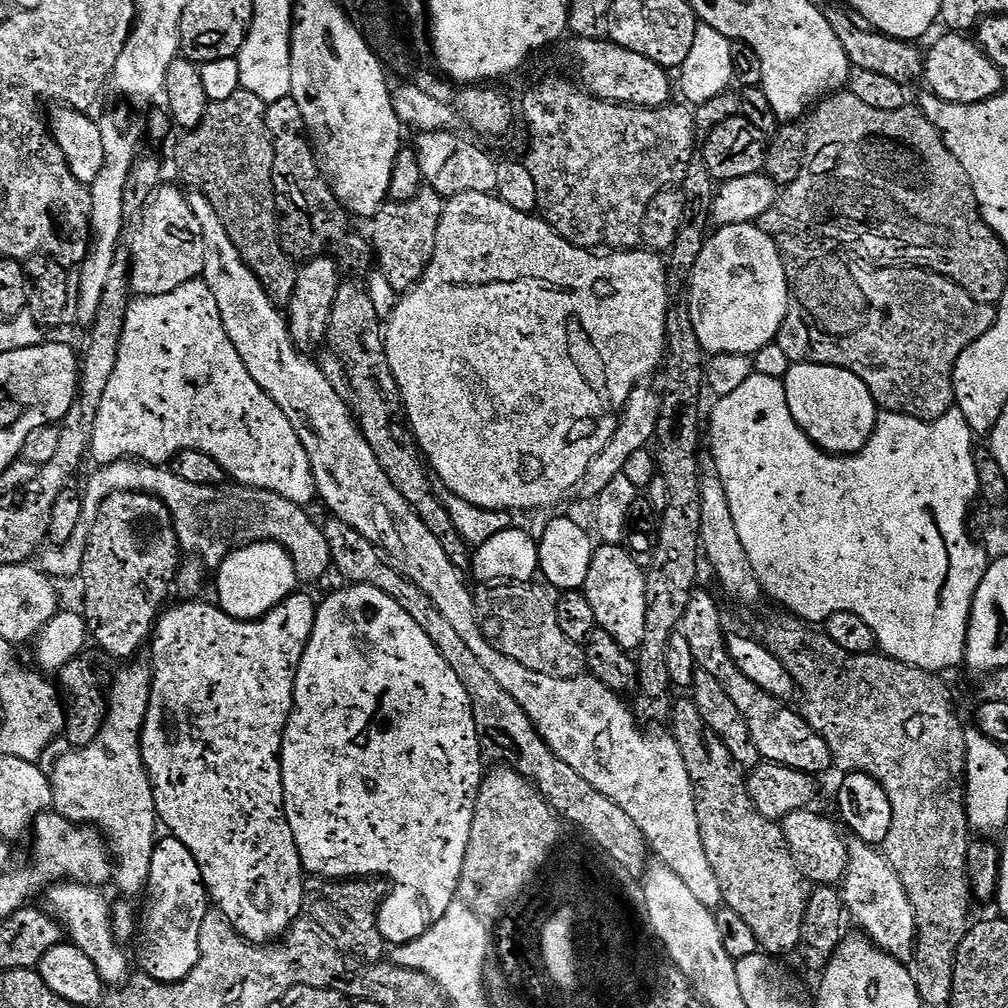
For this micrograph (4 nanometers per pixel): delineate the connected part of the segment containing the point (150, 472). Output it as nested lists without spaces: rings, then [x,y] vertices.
[[[119,460],[119,461],[118,461],[118,462],[114,462],[114,463],[113,463],[113,464],[102,464],[102,465],[99,465],[99,467],[97,467],[97,468],[96,468],[96,469],[95,469],[95,470],[96,470],[96,471],[97,471],[97,472],[96,472],[96,473],[94,473],[94,474],[93,474],[93,476],[92,476],[92,477],[90,477],[90,478],[89,478],[89,480],[88,480],[88,485],[86,485],[86,486],[85,486],[85,487],[84,487],[84,486],[83,486],[83,488],[82,488],[82,495],[83,495],[83,500],[82,500],[82,502],[81,502],[81,520],[80,520],[80,521],[79,521],[79,522],[78,522],[78,524],[77,524],[77,526],[76,526],[76,529],[75,529],[75,530],[74,530],[74,534],[71,534],[71,536],[70,536],[70,540],[69,540],[69,542],[68,542],[68,544],[67,544],[67,545],[66,545],[66,547],[53,547],[53,546],[48,546],[48,547],[45,547],[45,548],[44,548],[44,549],[43,549],[43,552],[42,552],[42,556],[45,556],[45,558],[46,558],[46,559],[48,559],[48,560],[49,560],[49,562],[50,562],[50,563],[52,563],[52,564],[60,564],[60,563],[62,563],[62,562],[63,562],[63,560],[64,560],[64,559],[66,559],[66,558],[67,558],[67,556],[68,556],[68,551],[72,551],[72,552],[73,552],[73,556],[72,556],[72,564],[60,564],[60,565],[58,565],[58,566],[57,566],[57,568],[56,568],[56,572],[57,572],[57,573],[56,573],[56,572],[55,572],[55,575],[56,575],[56,576],[57,576],[57,577],[59,577],[59,576],[58,576],[58,575],[60,575],[60,576],[76,576],[76,577],[79,577],[79,576],[80,576],[80,575],[81,575],[81,572],[82,572],[82,569],[83,569],[83,566],[84,566],[84,551],[85,551],[85,550],[86,550],[86,546],[87,546],[87,545],[88,545],[88,529],[89,529],[89,527],[90,527],[90,525],[92,525],[92,523],[93,523],[93,522],[94,522],[94,518],[95,518],[95,517],[96,517],[96,515],[97,515],[97,514],[98,514],[98,510],[99,510],[99,509],[100,509],[100,507],[101,507],[101,506],[102,506],[102,502],[106,502],[106,498],[107,498],[107,497],[108,497],[108,496],[109,496],[109,495],[110,495],[110,494],[118,494],[118,493],[119,493],[119,492],[145,492],[145,493],[146,493],[146,494],[150,494],[150,495],[151,495],[151,496],[157,496],[157,497],[158,497],[158,498],[159,498],[159,499],[160,499],[160,501],[162,501],[162,503],[163,503],[163,504],[164,504],[164,505],[166,505],[166,506],[167,506],[167,508],[168,508],[168,513],[170,513],[170,515],[172,515],[172,526],[173,526],[173,528],[175,528],[175,529],[176,529],[176,538],[177,538],[177,540],[179,540],[179,541],[180,541],[180,546],[181,546],[181,549],[183,549],[183,551],[184,551],[184,552],[185,552],[185,553],[188,553],[188,552],[192,552],[192,551],[196,551],[196,552],[197,552],[197,554],[198,554],[198,555],[200,555],[200,557],[198,557],[198,560],[199,560],[199,563],[200,563],[200,564],[201,564],[201,565],[203,565],[203,567],[204,567],[204,568],[205,568],[205,569],[208,569],[208,570],[215,570],[215,569],[217,569],[217,568],[219,568],[219,566],[220,566],[220,563],[221,563],[221,562],[222,562],[222,561],[224,561],[224,559],[226,559],[226,558],[227,558],[227,556],[229,556],[229,554],[231,554],[231,552],[232,552],[232,551],[233,551],[233,550],[234,550],[234,549],[235,549],[235,548],[240,548],[240,547],[241,547],[241,546],[242,546],[242,545],[243,545],[243,544],[253,544],[253,543],[254,543],[254,542],[274,542],[274,543],[275,543],[275,544],[281,544],[281,545],[282,545],[282,547],[284,547],[284,549],[286,549],[286,551],[287,551],[287,552],[288,552],[288,553],[289,553],[289,554],[290,554],[290,558],[291,558],[291,559],[292,559],[292,561],[293,561],[293,562],[294,562],[294,570],[295,570],[295,571],[296,571],[296,578],[297,578],[297,581],[299,581],[299,583],[300,583],[300,584],[301,584],[301,585],[304,585],[304,584],[312,584],[312,583],[314,583],[314,582],[315,582],[315,580],[320,580],[320,579],[322,579],[322,578],[323,578],[323,576],[324,576],[324,575],[326,575],[326,574],[327,574],[327,572],[328,572],[328,568],[329,568],[329,572],[330,572],[330,569],[331,569],[331,568],[332,568],[332,567],[333,567],[333,562],[332,562],[332,555],[331,555],[331,554],[330,554],[330,546],[329,546],[329,545],[328,545],[328,543],[327,543],[327,542],[326,542],[326,538],[325,538],[325,537],[324,537],[324,530],[323,530],[323,527],[321,527],[321,525],[320,525],[320,524],[319,524],[319,523],[317,523],[317,524],[315,524],[315,522],[314,522],[314,521],[312,521],[312,520],[311,520],[311,518],[310,518],[310,517],[308,517],[308,516],[307,516],[307,514],[306,514],[306,513],[304,513],[304,512],[307,512],[307,511],[305,511],[305,509],[304,509],[304,508],[303,508],[303,507],[301,507],[301,505],[298,505],[298,504],[295,504],[295,503],[294,503],[294,502],[290,502],[290,501],[289,501],[289,500],[287,500],[287,499],[286,499],[286,498],[282,498],[282,497],[281,497],[281,496],[279,496],[279,495],[278,495],[278,494],[274,494],[274,493],[273,493],[273,492],[271,492],[271,491],[270,491],[270,490],[262,490],[262,489],[261,489],[261,488],[245,488],[245,487],[244,487],[244,485],[243,485],[243,484],[238,484],[238,483],[235,483],[235,482],[223,482],[223,483],[221,483],[221,484],[219,484],[219,485],[217,485],[217,486],[214,486],[214,485],[195,485],[195,484],[193,484],[193,483],[189,483],[189,482],[184,482],[184,481],[183,481],[183,480],[182,480],[182,478],[178,478],[178,477],[176,477],[176,476],[175,476],[175,474],[173,474],[173,472],[171,472],[171,471],[170,471],[170,470],[169,470],[169,469],[168,469],[168,468],[167,468],[167,467],[164,467],[164,466],[157,466],[157,465],[154,465],[154,464],[145,464],[145,463],[143,463],[143,462],[140,462],[140,463],[137,463],[137,461],[134,461],[134,460]]]

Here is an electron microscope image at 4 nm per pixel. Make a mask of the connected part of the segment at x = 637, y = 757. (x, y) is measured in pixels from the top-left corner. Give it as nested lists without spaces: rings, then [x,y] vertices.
[[[189,191],[187,198],[190,210],[194,210],[194,218],[198,218],[198,226],[202,226],[202,238],[206,246],[202,278],[206,286],[210,286],[214,299],[218,302],[218,311],[222,313],[222,326],[226,326],[226,334],[230,342],[234,342],[238,358],[242,358],[246,370],[250,370],[250,378],[254,378],[254,382],[258,382],[265,394],[280,407],[282,414],[290,418],[290,426],[294,426],[310,458],[319,499],[324,499],[325,506],[332,511],[329,513],[335,519],[346,522],[346,526],[358,530],[358,534],[362,534],[374,547],[380,549],[393,568],[397,568],[414,586],[418,586],[418,590],[422,590],[422,594],[426,594],[426,598],[430,598],[434,606],[438,606],[439,612],[450,621],[451,628],[466,642],[467,649],[482,662],[483,669],[529,716],[530,722],[553,754],[576,770],[595,790],[617,803],[637,823],[655,859],[668,866],[674,874],[678,874],[703,906],[711,910],[721,907],[724,895],[718,886],[718,878],[714,878],[710,858],[706,858],[706,850],[702,846],[692,776],[686,770],[676,739],[667,731],[645,730],[641,727],[633,709],[628,704],[624,705],[620,701],[623,699],[617,693],[611,692],[591,674],[563,680],[526,670],[522,662],[506,658],[506,654],[502,654],[484,637],[478,626],[473,589],[468,589],[461,569],[456,568],[454,562],[450,562],[450,554],[442,550],[442,542],[438,542],[438,538],[434,538],[434,534],[426,530],[426,522],[422,522],[422,518],[414,514],[410,502],[406,502],[406,498],[402,498],[402,494],[394,490],[394,482],[390,482],[390,478],[386,478],[386,470],[378,466],[378,458],[374,458],[374,450],[370,450],[366,438],[360,432],[357,417],[349,401],[338,389],[330,386],[330,378],[322,374],[319,363],[301,352],[293,343],[288,333],[285,313],[274,302],[270,302],[262,282],[238,254],[238,246],[230,242],[230,234],[226,234],[226,226],[222,226],[214,206],[210,206],[210,202],[200,192]]]

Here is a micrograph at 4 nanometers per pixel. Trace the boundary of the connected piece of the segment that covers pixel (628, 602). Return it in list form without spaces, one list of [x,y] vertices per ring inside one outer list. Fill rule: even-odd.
[[[600,544],[592,552],[590,568],[583,586],[584,597],[593,607],[597,627],[608,634],[623,649],[637,651],[643,644],[648,610],[646,572],[640,568],[623,545]]]

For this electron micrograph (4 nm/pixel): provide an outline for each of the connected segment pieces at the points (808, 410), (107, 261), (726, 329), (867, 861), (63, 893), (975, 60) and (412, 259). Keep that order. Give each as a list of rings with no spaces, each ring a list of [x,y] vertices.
[[[792,364],[782,379],[794,422],[823,452],[853,456],[861,452],[876,425],[878,409],[866,382],[850,370],[829,364]]]
[[[104,128],[102,146],[104,147],[102,170],[98,170],[98,178],[94,178],[90,186],[92,238],[88,242],[86,258],[78,266],[78,271],[75,273],[77,276],[74,276],[74,312],[76,308],[76,320],[84,326],[91,326],[95,322],[98,306],[102,301],[103,286],[109,277],[110,266],[122,248],[120,238],[124,232],[124,223],[126,223],[123,191],[126,189],[126,180],[130,177],[132,164],[138,157],[138,154],[132,151],[132,136],[120,136],[116,128]]]
[[[726,224],[717,227],[707,237],[698,254],[689,285],[690,317],[694,331],[705,353],[712,356],[738,354],[755,357],[780,334],[782,322],[788,316],[788,279],[780,257],[780,245],[765,229],[750,224]]]
[[[852,838],[847,841],[848,870],[842,881],[843,907],[847,915],[853,916],[861,924],[863,935],[867,936],[877,948],[893,956],[895,960],[911,961],[916,955],[916,915],[914,906],[910,906],[910,898],[898,878],[896,870],[889,866],[887,860],[873,845]]]
[[[71,882],[54,884],[47,889],[46,908],[64,929],[70,943],[82,950],[82,953],[86,954],[86,957],[90,958],[97,967],[97,973],[104,984],[119,986],[129,979],[128,960],[124,957],[123,950],[116,945],[116,936],[112,933],[113,911],[110,908],[108,910],[108,904],[100,892],[103,891],[86,884]]]
[[[944,34],[932,44],[932,49],[924,56],[923,83],[928,83],[927,91],[937,100],[951,104],[977,104],[994,98],[1005,91],[1006,77],[990,62],[988,55],[980,49],[975,39],[967,40],[964,34]]]
[[[427,186],[420,193],[406,202],[383,204],[379,214],[371,221],[372,236],[370,244],[374,249],[374,260],[378,263],[378,271],[384,275],[386,282],[394,286],[398,294],[409,292],[424,277],[430,258],[434,254],[434,246],[438,238],[438,222],[442,218],[445,197]]]

